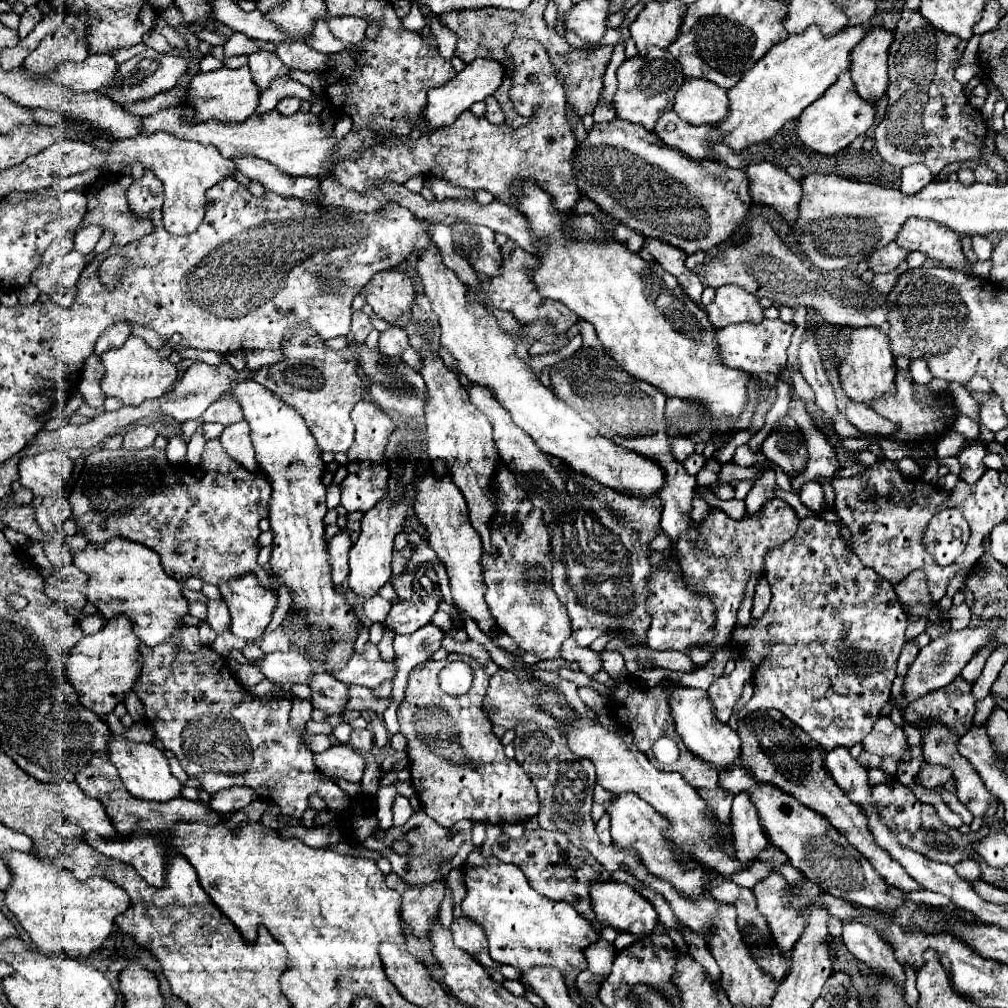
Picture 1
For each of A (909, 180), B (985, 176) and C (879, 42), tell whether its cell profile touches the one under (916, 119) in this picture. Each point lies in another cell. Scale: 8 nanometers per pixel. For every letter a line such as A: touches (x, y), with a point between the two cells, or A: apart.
A: touches (923, 165)
B: touches (991, 169)
C: touches (887, 63)

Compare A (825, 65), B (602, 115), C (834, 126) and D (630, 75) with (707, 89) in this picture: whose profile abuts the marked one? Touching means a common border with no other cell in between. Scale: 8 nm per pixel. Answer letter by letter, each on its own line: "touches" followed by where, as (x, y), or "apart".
A: touches (728, 109)
B: apart
C: apart
D: touches (675, 92)

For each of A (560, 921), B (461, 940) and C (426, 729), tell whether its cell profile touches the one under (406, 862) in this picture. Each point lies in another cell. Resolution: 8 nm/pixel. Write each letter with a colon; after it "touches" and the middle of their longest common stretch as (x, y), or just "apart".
A: touches (469, 854)
B: apart
C: touches (443, 825)

